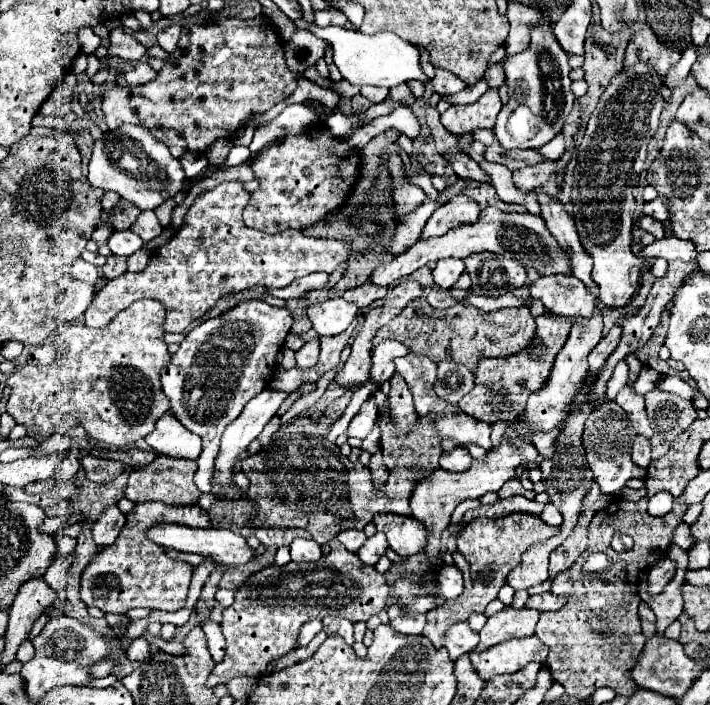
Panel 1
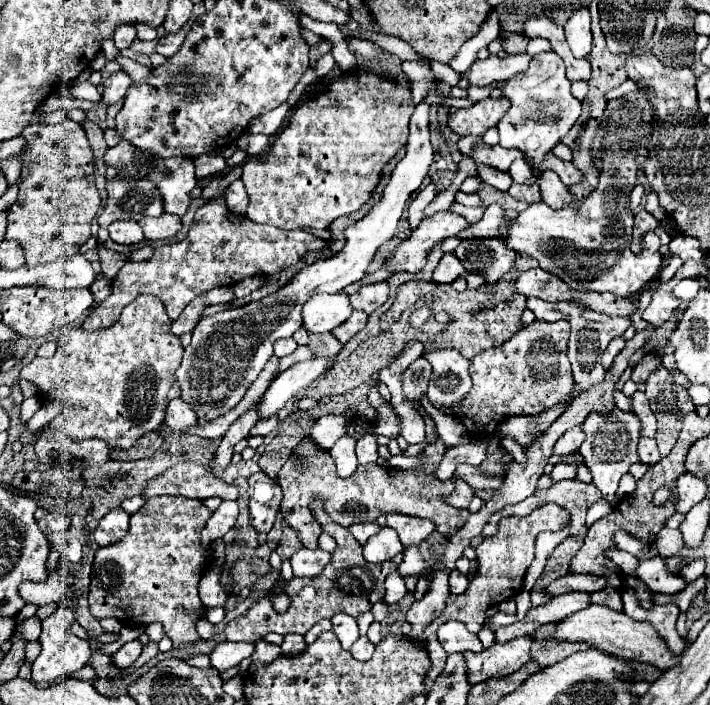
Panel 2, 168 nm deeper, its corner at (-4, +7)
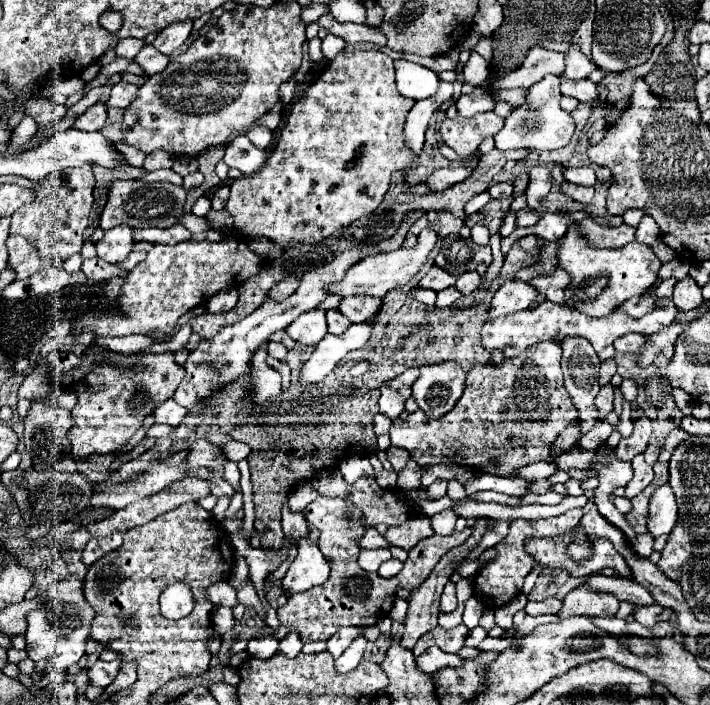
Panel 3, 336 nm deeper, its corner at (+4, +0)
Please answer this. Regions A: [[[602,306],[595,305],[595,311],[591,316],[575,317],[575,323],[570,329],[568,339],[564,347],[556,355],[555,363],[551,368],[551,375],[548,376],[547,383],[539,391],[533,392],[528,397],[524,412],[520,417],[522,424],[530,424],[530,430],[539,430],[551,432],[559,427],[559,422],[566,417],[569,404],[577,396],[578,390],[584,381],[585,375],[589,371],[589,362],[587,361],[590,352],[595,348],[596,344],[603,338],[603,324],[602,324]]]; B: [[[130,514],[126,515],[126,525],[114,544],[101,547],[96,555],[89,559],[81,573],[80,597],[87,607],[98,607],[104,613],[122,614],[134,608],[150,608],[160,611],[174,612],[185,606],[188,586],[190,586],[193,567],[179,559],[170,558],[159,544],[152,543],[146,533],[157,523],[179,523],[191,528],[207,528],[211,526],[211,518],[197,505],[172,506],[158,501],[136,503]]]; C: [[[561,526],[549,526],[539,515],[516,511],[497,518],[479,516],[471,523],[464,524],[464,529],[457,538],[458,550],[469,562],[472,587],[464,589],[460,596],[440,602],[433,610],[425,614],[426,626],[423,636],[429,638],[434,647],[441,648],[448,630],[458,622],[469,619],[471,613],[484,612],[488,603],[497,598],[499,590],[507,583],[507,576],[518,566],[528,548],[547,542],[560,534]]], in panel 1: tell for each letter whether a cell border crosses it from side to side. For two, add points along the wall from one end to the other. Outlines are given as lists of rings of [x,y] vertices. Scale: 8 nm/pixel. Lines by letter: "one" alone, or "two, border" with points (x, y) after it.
A: one
B: one
C: one

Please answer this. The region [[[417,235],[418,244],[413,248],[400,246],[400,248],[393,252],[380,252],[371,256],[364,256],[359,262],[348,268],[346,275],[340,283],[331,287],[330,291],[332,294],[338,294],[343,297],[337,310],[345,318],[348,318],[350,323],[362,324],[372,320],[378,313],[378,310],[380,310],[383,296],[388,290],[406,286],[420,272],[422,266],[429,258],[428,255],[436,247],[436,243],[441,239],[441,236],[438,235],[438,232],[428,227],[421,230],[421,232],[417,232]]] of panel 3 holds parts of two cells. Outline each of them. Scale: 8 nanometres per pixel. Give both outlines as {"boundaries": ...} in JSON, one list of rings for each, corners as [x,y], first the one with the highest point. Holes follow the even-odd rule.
{"boundaries":[[[[424,228],[421,232],[417,232],[417,243],[413,248],[405,248],[400,246],[393,252],[380,252],[378,254],[372,254],[371,256],[364,256],[359,262],[348,268],[346,275],[340,281],[331,287],[332,294],[338,294],[341,297],[354,296],[354,295],[368,295],[368,296],[383,296],[388,290],[394,290],[394,288],[402,288],[410,283],[412,278],[416,276],[422,266],[429,258],[429,254],[436,247],[436,243],[441,239],[438,232],[432,230],[432,228]]],[[[354,295],[343,297],[337,308],[350,323],[362,324],[372,320],[380,310],[383,298],[379,296]]]]}

